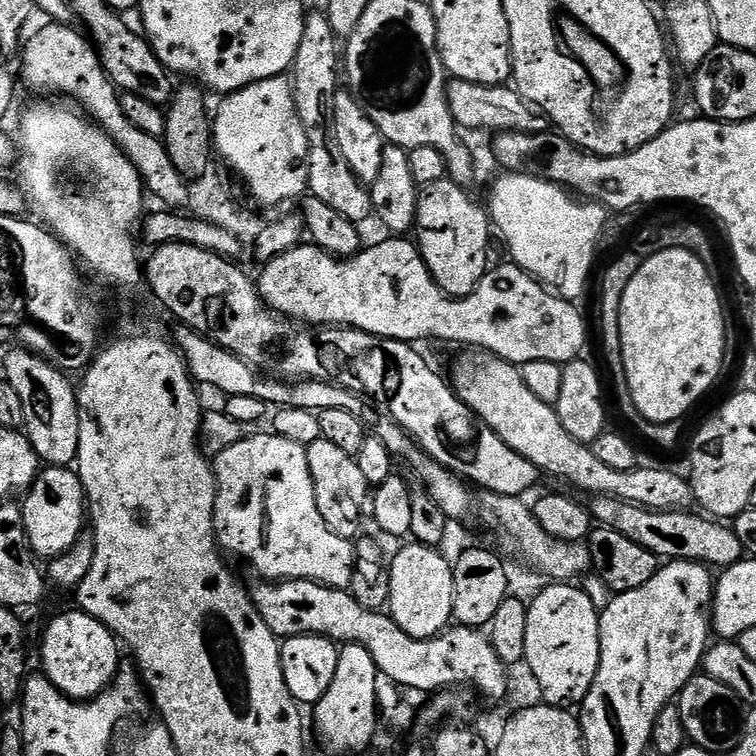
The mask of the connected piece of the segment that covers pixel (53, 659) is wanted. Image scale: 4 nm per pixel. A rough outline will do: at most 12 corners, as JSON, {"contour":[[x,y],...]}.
{"contour":[[60,612],[40,640],[43,675],[90,701],[115,679],[121,645],[98,618]]}

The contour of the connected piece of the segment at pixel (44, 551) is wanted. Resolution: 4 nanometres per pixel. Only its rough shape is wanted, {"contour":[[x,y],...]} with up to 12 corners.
{"contour":[[41,467],[23,493],[27,547],[61,556],[86,528],[71,467]]}

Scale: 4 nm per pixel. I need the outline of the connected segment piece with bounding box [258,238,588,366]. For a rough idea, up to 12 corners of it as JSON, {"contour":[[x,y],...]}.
{"contour":[[308,242],[263,265],[260,299],[304,326],[469,344],[563,366],[577,305],[517,264],[453,298],[419,247],[347,258]]}

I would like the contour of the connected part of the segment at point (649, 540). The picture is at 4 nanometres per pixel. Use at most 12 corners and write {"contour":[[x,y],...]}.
{"contour":[[611,496],[597,525],[665,561],[723,570],[745,559],[727,523],[692,510],[656,512]]}

